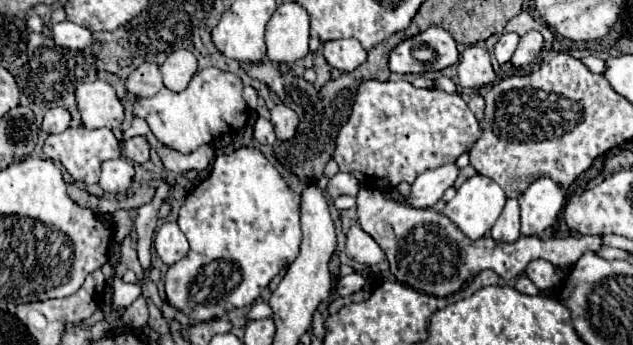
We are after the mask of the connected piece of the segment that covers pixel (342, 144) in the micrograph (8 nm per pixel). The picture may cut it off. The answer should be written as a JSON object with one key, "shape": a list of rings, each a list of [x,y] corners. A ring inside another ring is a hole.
{"shape":[[[367,80],[357,90],[351,118],[339,130],[333,160],[337,162],[341,172],[353,174],[363,188],[389,190],[397,188],[401,182],[413,184],[413,180],[429,168],[455,162],[463,152],[469,152],[479,138],[481,138],[479,122],[459,94],[447,94],[437,88],[415,88],[407,80],[399,82]]]}

